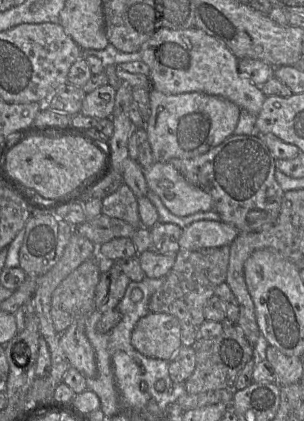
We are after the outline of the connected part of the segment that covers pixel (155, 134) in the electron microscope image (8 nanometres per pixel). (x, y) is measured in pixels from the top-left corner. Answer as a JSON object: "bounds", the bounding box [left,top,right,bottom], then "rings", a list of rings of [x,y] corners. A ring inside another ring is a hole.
{"bounds":[115,66,241,161],"rings":[[[116,66],[115,75],[121,84],[150,90],[150,115],[145,130],[154,161],[190,159],[202,155],[234,134],[241,109],[233,102],[201,92],[166,94],[152,88],[148,75],[130,73]]]}

